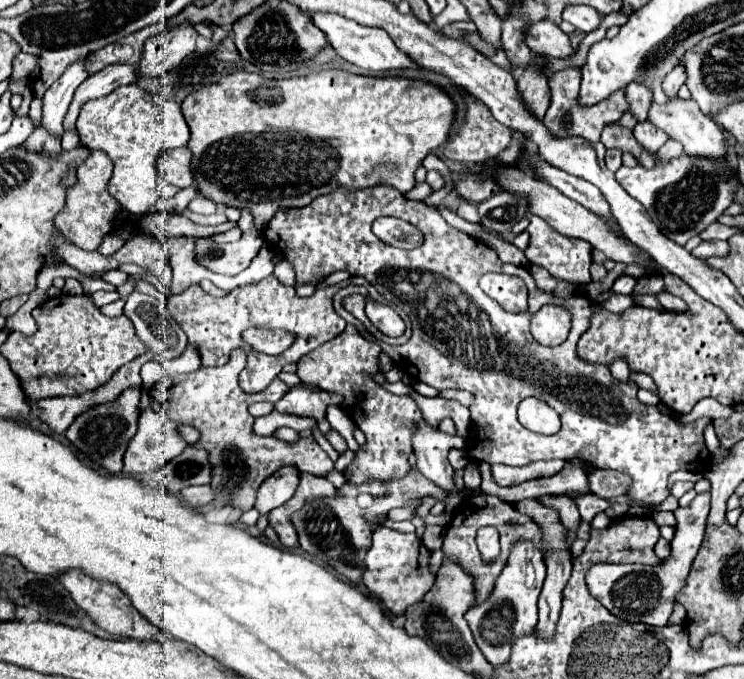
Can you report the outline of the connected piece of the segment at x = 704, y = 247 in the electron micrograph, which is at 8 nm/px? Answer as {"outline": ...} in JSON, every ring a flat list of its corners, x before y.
{"outline":[[702,241,694,251,694,257,708,259,708,257,726,257,728,255,728,241]]}

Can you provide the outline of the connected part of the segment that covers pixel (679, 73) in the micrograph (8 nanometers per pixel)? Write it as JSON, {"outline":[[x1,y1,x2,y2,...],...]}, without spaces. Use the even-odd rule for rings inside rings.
{"outline":[[678,65,678,67,674,67,674,69,666,75,666,79,664,79,664,83,662,83,662,89,664,89,664,93,666,93,668,97,672,97,672,95,678,93,680,85,684,85,684,67]]}

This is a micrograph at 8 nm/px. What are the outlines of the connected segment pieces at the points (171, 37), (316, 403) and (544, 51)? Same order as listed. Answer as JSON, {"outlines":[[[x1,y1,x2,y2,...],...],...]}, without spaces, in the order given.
{"outlines":[[[176,17,168,19,170,27,166,33,154,35,144,43,144,55,138,63,138,73,148,77,166,75,170,69,178,67,180,61,196,49,198,31,192,23,172,25]],[[292,387,288,391,288,395,284,395,280,401,274,403,274,409,280,413,290,413,290,415,298,415,298,417,312,417,316,421,326,417,326,407,328,405,340,405,340,397,338,395,330,395,326,391,310,391,310,389,300,389,300,387]],[[548,19,526,25,524,41,532,49,532,53,544,55,544,57,568,57,574,53,574,49,570,47,568,35,562,33,558,25,554,25]]]}

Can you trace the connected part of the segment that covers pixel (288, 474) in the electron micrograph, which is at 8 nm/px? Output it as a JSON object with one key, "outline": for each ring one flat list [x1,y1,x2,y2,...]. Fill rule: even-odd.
{"outline":[[282,467,274,475,270,475,258,489,254,509,260,515,270,513,272,509,284,505,298,487,298,469,296,467]]}

